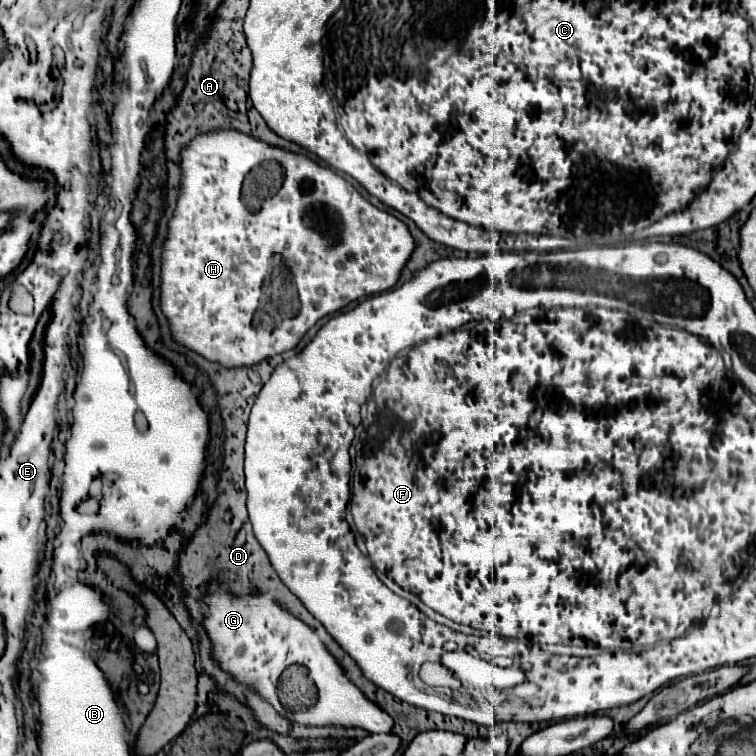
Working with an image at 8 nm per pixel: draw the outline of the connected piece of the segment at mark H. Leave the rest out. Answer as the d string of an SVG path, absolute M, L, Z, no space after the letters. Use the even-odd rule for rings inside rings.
M215 129L215 131L199 133L197 137L193 137L189 143L185 143L185 145L181 147L181 161L179 161L179 169L181 169L181 181L179 181L179 197L177 197L177 207L175 207L173 217L171 217L171 219L169 219L169 223L167 223L167 235L165 235L165 243L163 243L163 251L161 251L161 311L163 311L163 315L167 317L171 337L173 337L177 343L181 343L183 347L187 347L187 349L191 349L191 351L195 351L195 353L203 355L203 357L205 357L207 361L211 361L211 363L219 363L221 367L227 367L227 369L235 369L235 367L253 367L253 365L257 365L257 363L261 363L261 361L265 361L265 359L269 359L269 357L275 357L275 355L279 355L279 353L285 353L285 351L295 349L295 347L299 345L299 341L303 339L303 335L305 335L305 333L307 333L307 331L309 331L309 329L311 329L311 327L313 327L319 319L323 319L325 315L335 313L335 311L341 311L343 307L347 307L349 303L353 303L353 301L357 301L357 299L363 299L363 297L369 297L369 295L375 295L375 293L381 293L381 291L391 289L391 287L399 281L401 271L403 271L403 267L407 265L407 261L409 261L409 257L411 257L411 253L413 253L413 249L415 249L415 241L413 241L411 233L409 233L409 227L407 227L403 221L399 221L395 215L391 215L391 213L387 213L387 211L383 211L383 209L379 209L379 207L371 205L371 203L369 203L369 201L366 200L357 191L357 189L353 187L353 185L343 179L341 175L337 175L333 169L329 167L321 167L321 165L317 165L315 161L311 161L311 159L309 159L309 157L305 157L305 155L291 153L291 151L287 151L287 149L281 149L281 147L269 145L269 143L265 143L265 141L259 141L259 139L255 139L255 137L251 137L251 135L243 133L243 131L237 131L237 129ZM243 181L245 181L245 185L249 185L249 187L247 187L247 191L251 191L251 187L265 187L265 183L273 183L273 181L275 181L275 185L277 185L279 189L275 191L275 195L271 195L271 197L263 199L261 209L257 209L257 211L249 211L247 203L243 201ZM313 203L325 203L325 205L331 205L333 209L337 209L339 217L343 217L343 233L341 233L341 243L331 243L331 241L327 241L327 237L323 237L321 233L317 233L317 231L309 229L307 225L303 225L303 221L301 221L301 211L309 209L309 205L313 205Z

